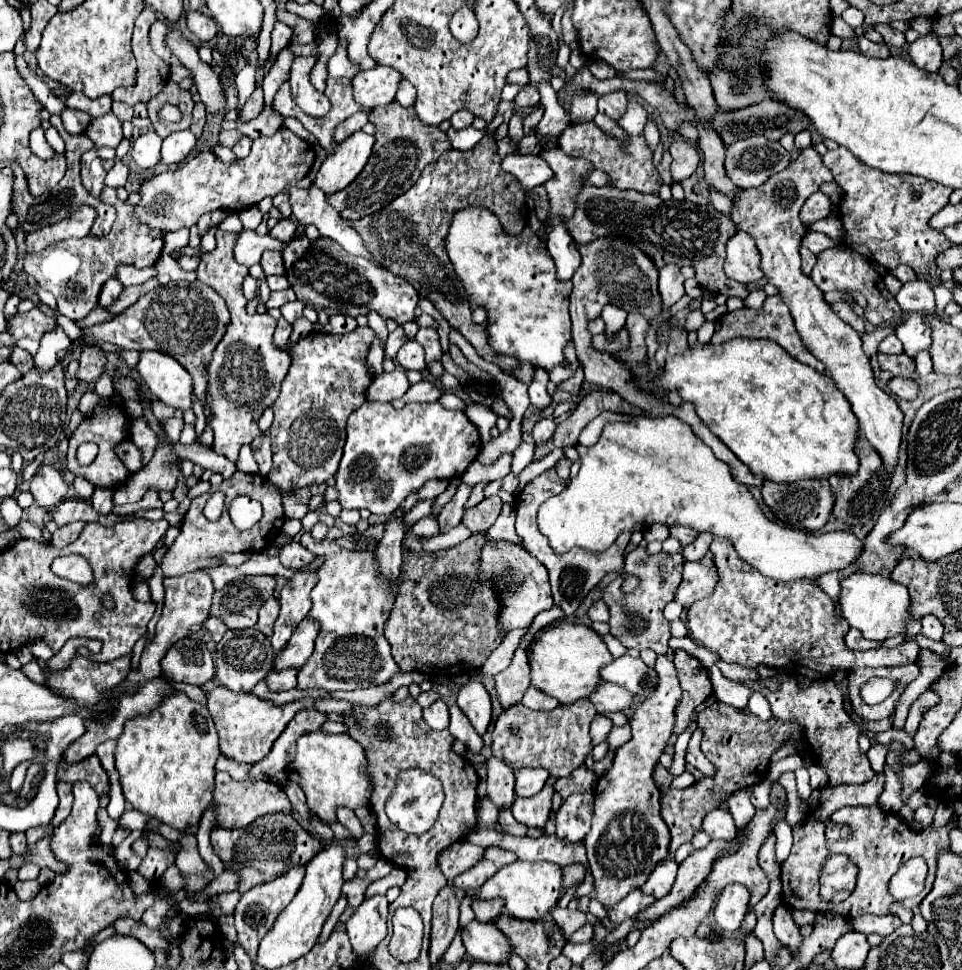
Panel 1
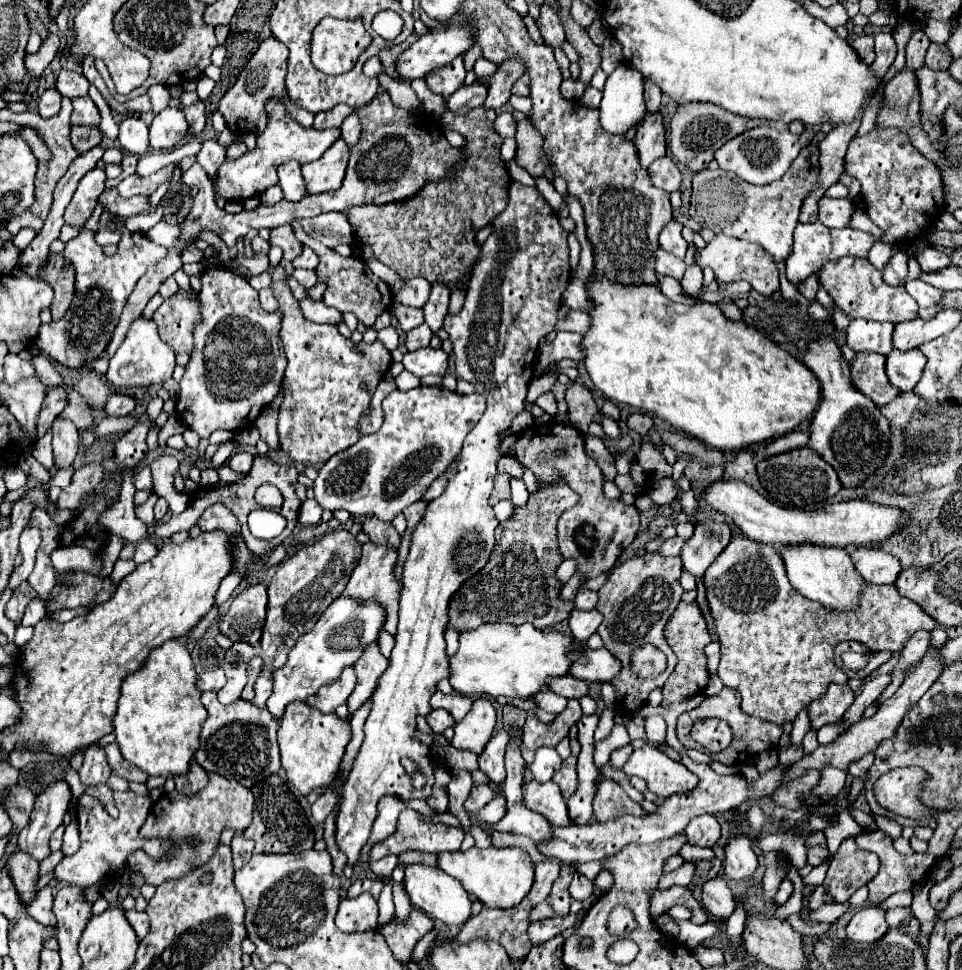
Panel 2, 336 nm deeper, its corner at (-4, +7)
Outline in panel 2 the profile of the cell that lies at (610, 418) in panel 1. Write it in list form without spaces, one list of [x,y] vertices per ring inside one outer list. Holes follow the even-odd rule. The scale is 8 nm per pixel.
[[[631,414],[627,424],[629,424],[629,428],[633,428],[639,436],[647,436],[647,432],[649,432],[651,426],[653,426],[653,420],[651,420],[651,416],[647,416],[647,414]]]

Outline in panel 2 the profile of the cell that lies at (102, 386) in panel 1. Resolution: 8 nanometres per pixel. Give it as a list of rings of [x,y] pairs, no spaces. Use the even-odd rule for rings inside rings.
[[[135,318],[127,330],[127,336],[123,344],[117,348],[109,362],[107,380],[113,386],[151,386],[151,384],[163,384],[173,376],[175,368],[175,354],[173,348],[169,348],[157,334],[157,324],[149,318]]]

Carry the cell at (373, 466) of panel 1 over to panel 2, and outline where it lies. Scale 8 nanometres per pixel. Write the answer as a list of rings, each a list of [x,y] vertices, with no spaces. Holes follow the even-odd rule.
[[[417,386],[413,390],[391,392],[383,404],[385,412],[383,426],[371,434],[363,436],[359,442],[355,442],[351,448],[331,456],[319,470],[319,476],[313,484],[315,500],[323,510],[347,510],[353,516],[377,516],[385,522],[391,522],[393,516],[401,514],[403,508],[409,504],[421,500],[423,492],[431,486],[433,480],[437,480],[447,466],[453,462],[453,458],[461,452],[465,436],[471,432],[471,428],[479,422],[479,418],[485,412],[485,396],[483,394],[471,394],[461,396],[457,392],[449,392],[443,386]]]

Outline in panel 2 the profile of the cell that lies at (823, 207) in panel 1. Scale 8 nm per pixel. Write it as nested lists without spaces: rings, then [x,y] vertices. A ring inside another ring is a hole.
[[[821,198],[819,204],[819,222],[827,228],[847,228],[851,216],[855,212],[855,204],[847,198]]]

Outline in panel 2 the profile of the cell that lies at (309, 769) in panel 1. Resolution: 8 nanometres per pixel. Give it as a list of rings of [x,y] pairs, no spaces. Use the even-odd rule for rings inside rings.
[[[291,702],[279,720],[277,736],[281,764],[287,772],[287,778],[303,796],[307,796],[311,790],[319,786],[327,788],[335,780],[339,772],[339,762],[345,754],[345,746],[351,740],[351,728],[349,722],[341,720],[335,712],[323,714],[307,702]]]

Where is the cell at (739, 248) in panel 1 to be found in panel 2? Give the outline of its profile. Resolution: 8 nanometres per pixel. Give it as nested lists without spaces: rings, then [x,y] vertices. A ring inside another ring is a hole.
[[[715,234],[715,238],[701,252],[697,252],[695,260],[701,268],[709,266],[713,270],[717,282],[721,282],[721,284],[745,280],[753,286],[753,290],[757,290],[763,296],[769,296],[771,292],[775,292],[779,288],[779,272],[773,262],[773,256],[769,252],[765,252],[765,248],[761,248],[759,244],[745,242],[739,238],[729,238],[723,234]]]

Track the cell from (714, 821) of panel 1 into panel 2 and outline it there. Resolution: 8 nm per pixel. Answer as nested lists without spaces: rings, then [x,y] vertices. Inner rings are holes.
[[[703,814],[703,816],[695,816],[687,824],[685,834],[689,838],[689,844],[703,846],[703,848],[711,848],[721,838],[721,826],[719,826],[719,822],[717,822],[715,816]]]

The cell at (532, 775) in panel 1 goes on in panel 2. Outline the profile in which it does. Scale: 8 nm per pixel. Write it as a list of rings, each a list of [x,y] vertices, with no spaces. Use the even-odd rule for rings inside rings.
[[[539,748],[535,752],[535,762],[529,766],[537,782],[549,782],[557,768],[561,766],[561,758],[555,748]]]

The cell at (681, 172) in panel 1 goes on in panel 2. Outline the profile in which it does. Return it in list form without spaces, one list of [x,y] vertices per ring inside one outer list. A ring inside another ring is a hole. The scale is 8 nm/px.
[[[663,156],[649,166],[649,178],[657,188],[667,192],[677,192],[681,186],[681,172],[669,156]]]

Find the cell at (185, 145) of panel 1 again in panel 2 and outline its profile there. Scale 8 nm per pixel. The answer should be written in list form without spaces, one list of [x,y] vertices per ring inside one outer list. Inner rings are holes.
[[[165,108],[155,114],[149,124],[149,146],[153,150],[171,150],[175,148],[187,132],[187,120],[183,110]]]

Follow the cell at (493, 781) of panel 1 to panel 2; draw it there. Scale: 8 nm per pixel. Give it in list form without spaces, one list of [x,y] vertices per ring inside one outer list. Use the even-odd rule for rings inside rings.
[[[499,730],[497,734],[493,734],[493,738],[487,742],[487,748],[479,756],[479,770],[485,772],[485,776],[495,784],[501,784],[505,780],[503,758],[505,758],[507,742],[509,742],[509,734],[505,730]]]

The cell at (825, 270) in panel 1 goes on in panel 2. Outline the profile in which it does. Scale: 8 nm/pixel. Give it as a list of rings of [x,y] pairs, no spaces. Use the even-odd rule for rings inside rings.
[[[845,256],[833,264],[827,264],[819,272],[821,284],[833,298],[835,306],[845,312],[851,320],[855,318],[865,318],[865,320],[875,320],[875,322],[891,322],[899,324],[905,320],[917,318],[917,302],[905,292],[903,286],[889,286],[881,280],[879,270],[869,264],[867,258],[855,258],[855,256]]]

